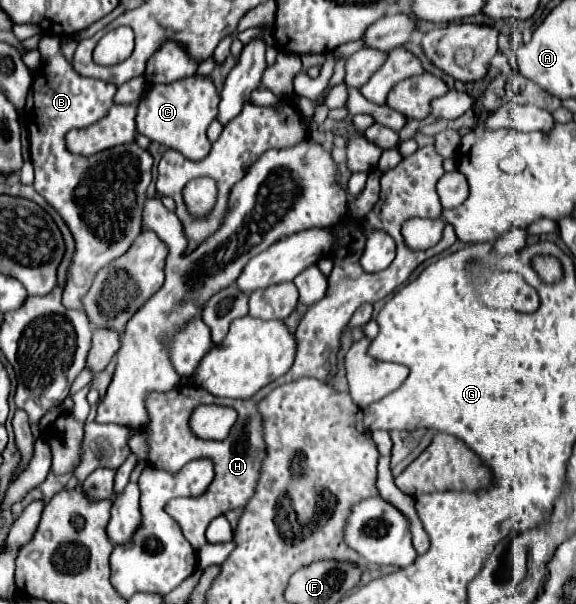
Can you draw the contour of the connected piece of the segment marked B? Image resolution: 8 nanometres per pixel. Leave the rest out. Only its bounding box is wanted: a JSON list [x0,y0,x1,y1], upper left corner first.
[26,35,152,311]

